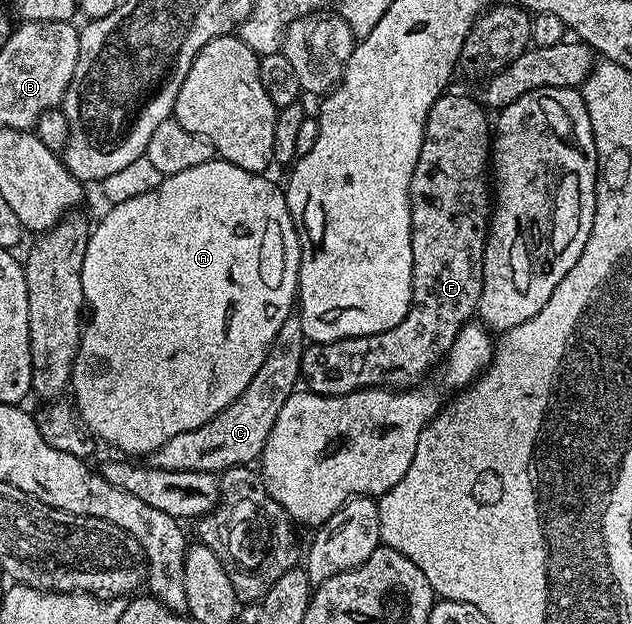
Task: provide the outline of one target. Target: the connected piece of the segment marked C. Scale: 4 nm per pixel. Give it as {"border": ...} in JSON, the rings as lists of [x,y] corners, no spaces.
{"border":[[[291,314],[284,326],[280,326],[280,334],[276,334],[264,358],[264,366],[256,370],[256,378],[248,382],[244,394],[240,394],[240,398],[220,410],[220,414],[204,422],[204,426],[196,426],[196,430],[176,434],[176,438],[168,438],[168,442],[164,442],[164,446],[160,446],[158,451],[153,453],[153,467],[170,471],[208,471],[221,474],[230,468],[255,463],[267,444],[276,415],[299,387],[302,356],[307,347],[308,341],[302,329],[302,321],[297,315]]]}

